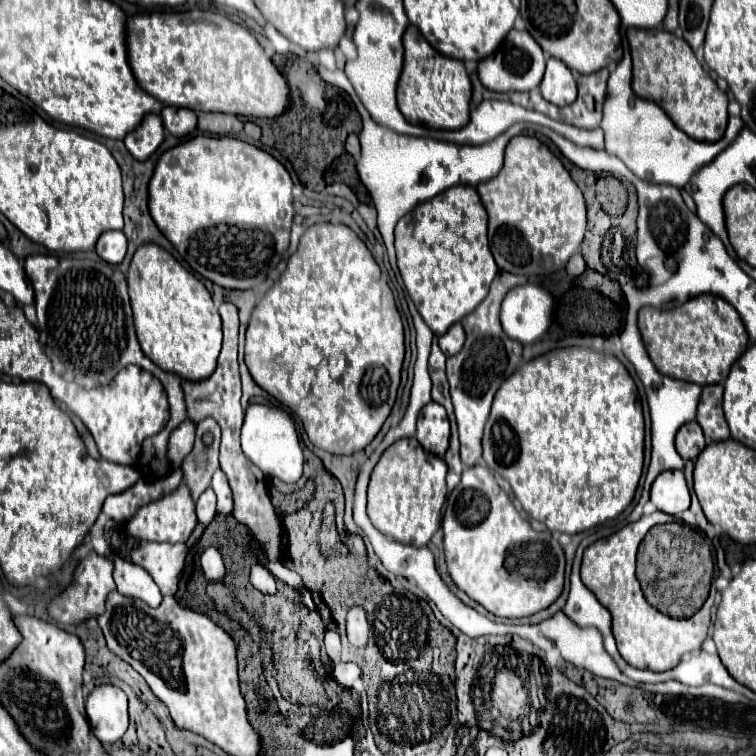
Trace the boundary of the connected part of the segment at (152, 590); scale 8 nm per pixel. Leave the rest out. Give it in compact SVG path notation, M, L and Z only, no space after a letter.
M114 559L114 581L120 595L140 599L150 607L158 607L162 603L162 593L148 571L132 561Z

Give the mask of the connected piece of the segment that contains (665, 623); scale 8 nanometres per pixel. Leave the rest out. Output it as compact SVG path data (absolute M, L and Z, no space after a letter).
M652 513L642 515L636 523L626 525L618 533L610 535L608 539L596 541L584 551L580 577L582 583L596 595L596 599L610 611L612 615L612 633L618 645L618 651L626 663L630 663L636 669L650 669L650 671L668 671L678 665L680 657L688 651L696 651L702 641L708 635L710 625L710 607L712 599L704 603L692 617L686 619L672 619L668 615L662 615L658 609L648 605L648 601L642 595L642 589L636 581L634 569L636 569L636 549L650 527L656 523L674 521L674 517L666 513Z

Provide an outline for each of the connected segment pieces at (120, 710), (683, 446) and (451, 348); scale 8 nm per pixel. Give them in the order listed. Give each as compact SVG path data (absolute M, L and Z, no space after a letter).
M100 685L86 699L86 715L94 735L106 745L116 743L128 729L128 699L120 687Z
M696 421L686 423L676 433L676 449L682 455L682 459L696 459L698 453L706 447L702 427L698 427Z
M454 323L440 339L440 349L446 357L452 357L456 355L462 347L464 347L464 341L466 341L466 333L464 333L464 327L460 323Z

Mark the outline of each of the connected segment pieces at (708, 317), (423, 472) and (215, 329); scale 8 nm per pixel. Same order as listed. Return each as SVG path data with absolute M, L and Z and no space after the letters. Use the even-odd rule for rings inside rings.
M698 295L678 309L660 311L642 307L638 311L638 329L654 367L668 377L690 381L696 385L720 383L726 379L732 363L748 345L748 335L740 323L740 315L728 301L714 295Z
M414 437L392 443L376 463L368 483L366 513L372 525L406 545L424 547L440 527L446 499L446 463L442 457L426 453Z
M142 245L128 271L128 293L130 303L134 311L134 327L138 333L138 341L142 351L164 371L176 373L186 381L204 381L208 379L216 369L216 359L220 355L220 343L222 343L222 329L220 329L220 315L218 309L212 303L212 297L208 289L202 285L202 281L188 273L168 251L164 251L158 245Z

